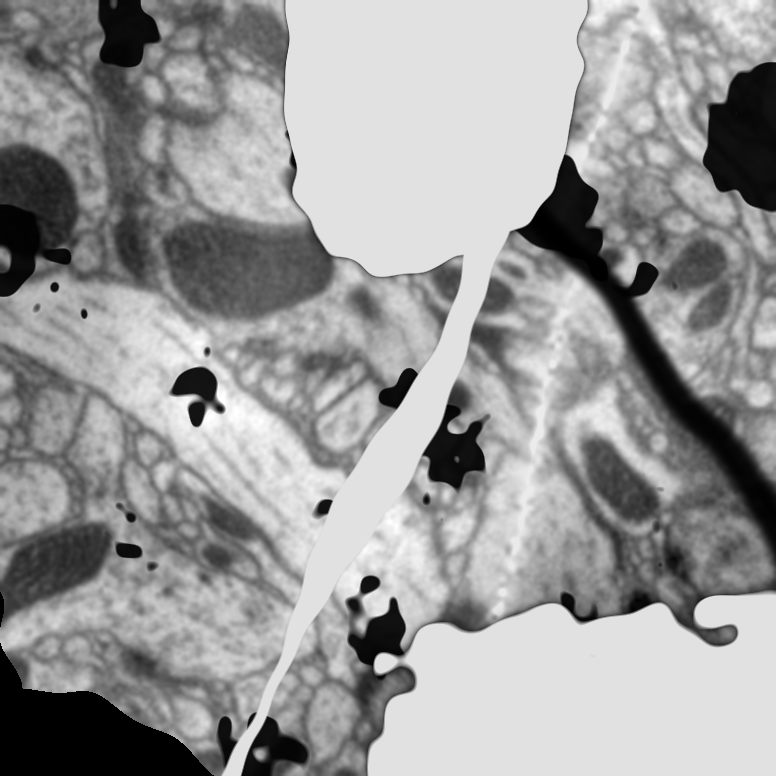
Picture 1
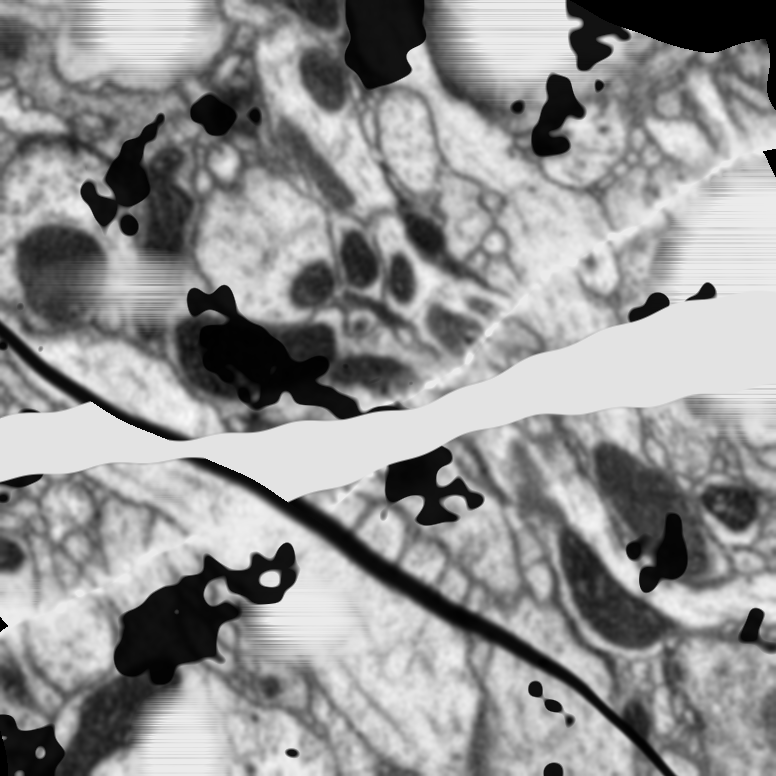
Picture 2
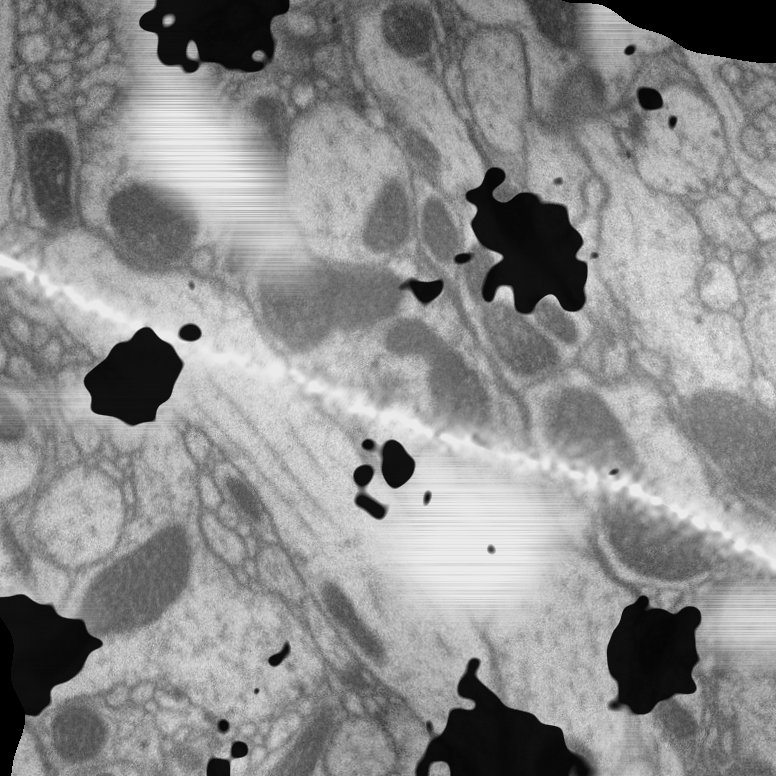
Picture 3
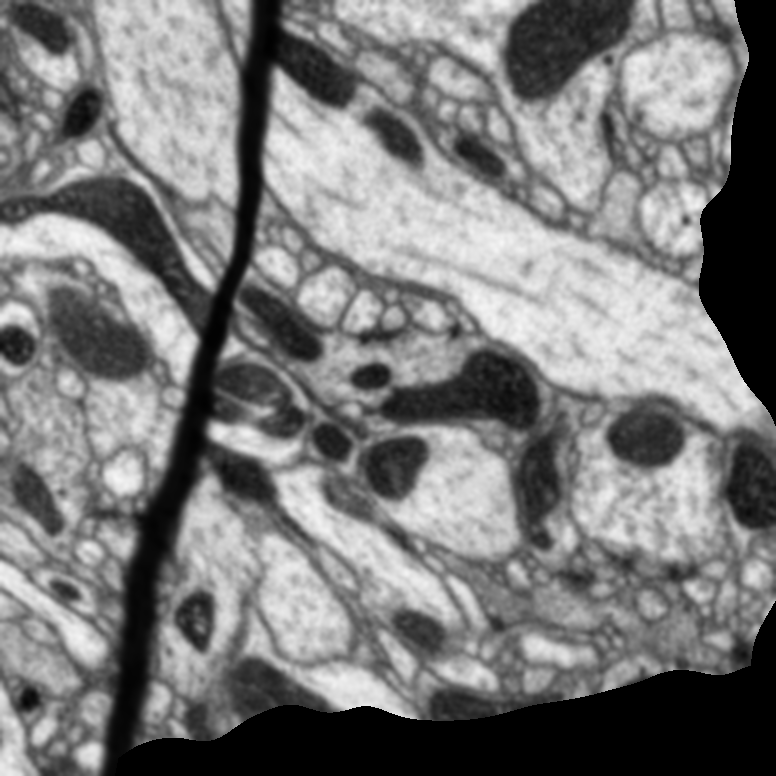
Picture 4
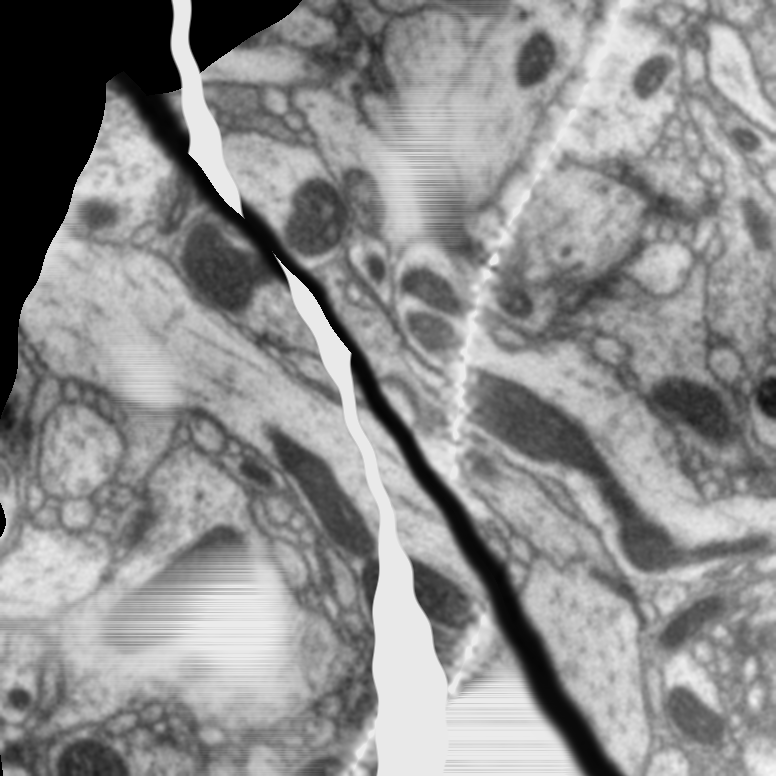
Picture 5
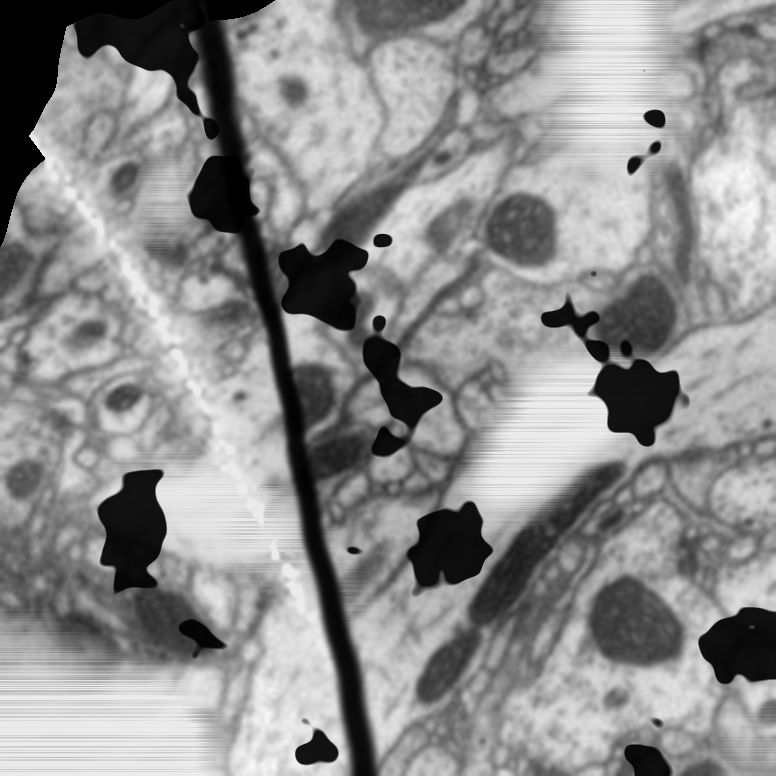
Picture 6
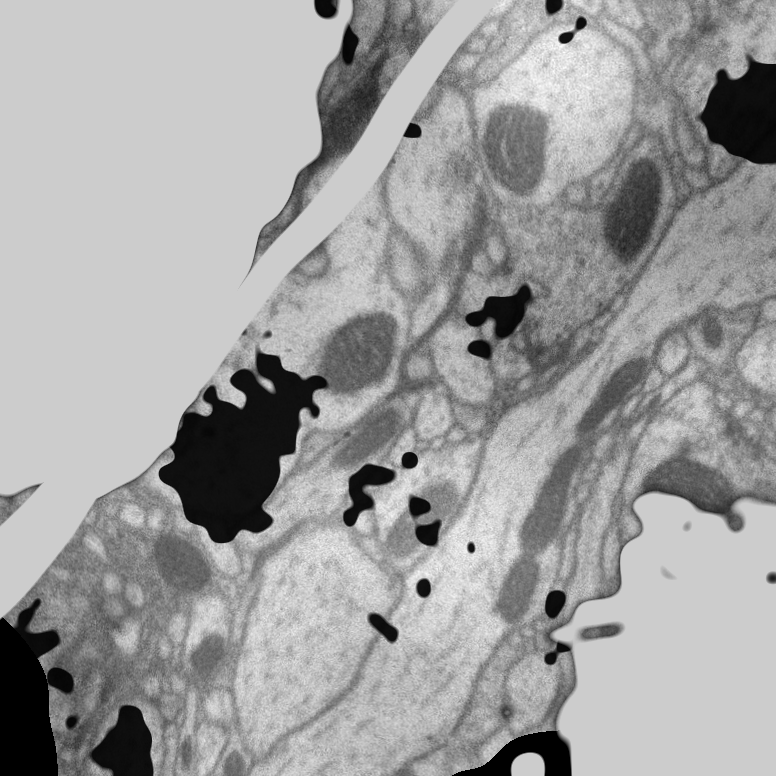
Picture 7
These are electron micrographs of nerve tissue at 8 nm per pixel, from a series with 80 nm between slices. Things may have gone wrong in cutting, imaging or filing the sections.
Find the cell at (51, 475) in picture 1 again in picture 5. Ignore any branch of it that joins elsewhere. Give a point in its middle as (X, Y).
(42, 576)

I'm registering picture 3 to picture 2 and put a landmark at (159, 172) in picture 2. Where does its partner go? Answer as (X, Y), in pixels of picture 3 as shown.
(250, 117)

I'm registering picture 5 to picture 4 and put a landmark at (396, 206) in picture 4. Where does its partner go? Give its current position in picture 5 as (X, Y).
(342, 463)

